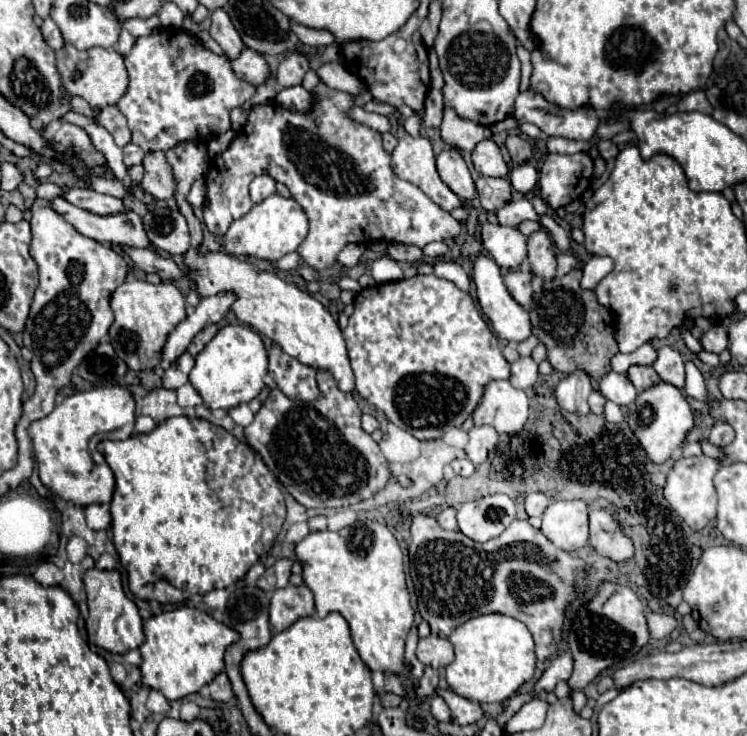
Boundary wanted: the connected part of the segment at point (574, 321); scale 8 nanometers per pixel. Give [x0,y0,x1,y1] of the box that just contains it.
[531,268,617,380]

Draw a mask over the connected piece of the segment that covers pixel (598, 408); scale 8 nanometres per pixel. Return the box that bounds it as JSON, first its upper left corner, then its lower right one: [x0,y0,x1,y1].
[589,392,607,416]

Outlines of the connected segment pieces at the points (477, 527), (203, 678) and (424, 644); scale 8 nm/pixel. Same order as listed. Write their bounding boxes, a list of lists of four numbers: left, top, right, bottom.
[[459,494,515,542],[139,606,237,700],[417,636,453,670]]

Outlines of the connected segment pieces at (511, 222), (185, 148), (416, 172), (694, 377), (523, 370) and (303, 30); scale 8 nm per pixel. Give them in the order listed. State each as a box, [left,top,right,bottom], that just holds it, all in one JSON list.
[[497,198,539,227],[167,140,207,206],[391,130,461,212],[683,362,709,400],[511,356,539,390],[291,22,335,48]]

